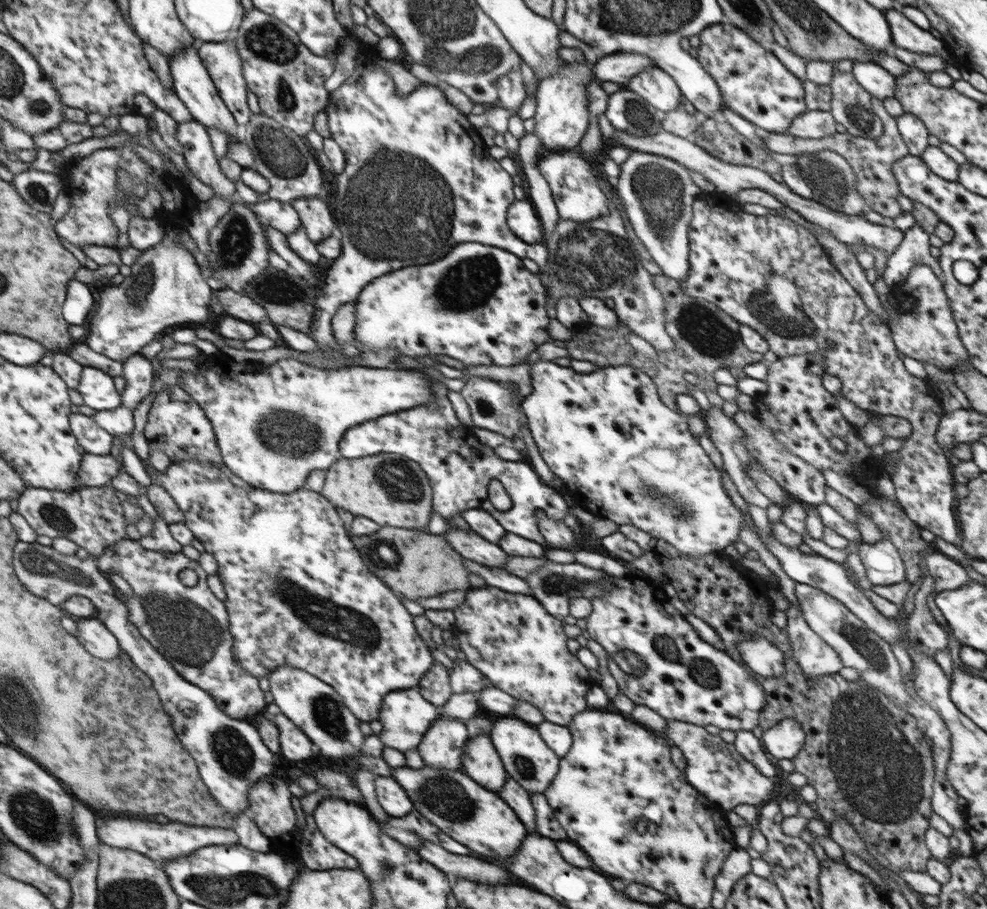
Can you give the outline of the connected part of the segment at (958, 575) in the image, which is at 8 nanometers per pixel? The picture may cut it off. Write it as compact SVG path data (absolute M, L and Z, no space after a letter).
M937 549L928 554L927 564L927 573L934 579L934 592L962 588L970 580L960 563Z

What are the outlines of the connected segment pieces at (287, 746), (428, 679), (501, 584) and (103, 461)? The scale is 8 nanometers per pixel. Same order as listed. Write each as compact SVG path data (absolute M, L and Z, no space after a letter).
M268 704L263 716L278 725L280 731L281 753L290 760L304 760L312 756L314 743L289 718L286 718L279 706Z
M435 660L429 671L419 680L417 688L428 702L438 708L444 706L454 693L449 683L449 673L446 667Z
M465 560L465 562L466 568L468 568L472 574L478 574L478 576L481 576L487 586L501 588L502 590L514 594L531 594L528 583L525 579L514 576L505 569L488 568L486 566L482 566L482 564L470 562L470 560Z
M86 453L78 477L85 487L102 487L110 485L112 478L122 470L124 466L111 454Z

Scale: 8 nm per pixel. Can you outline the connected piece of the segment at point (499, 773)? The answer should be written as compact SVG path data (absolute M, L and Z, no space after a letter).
M488 733L467 739L461 761L467 776L480 786L499 794L508 774Z

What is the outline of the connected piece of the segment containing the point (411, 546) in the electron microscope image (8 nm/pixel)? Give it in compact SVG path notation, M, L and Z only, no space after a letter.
M382 527L375 534L351 536L351 540L370 572L399 596L418 601L448 590L470 588L468 570L462 564L464 558L446 544L443 535L434 536L418 529Z

